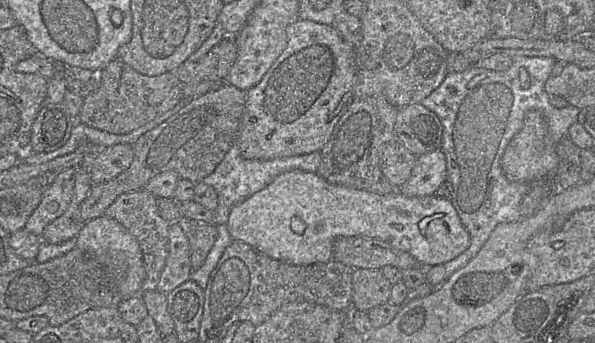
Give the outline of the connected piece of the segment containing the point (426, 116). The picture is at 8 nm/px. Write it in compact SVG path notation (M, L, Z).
M414 103L399 108L394 133L395 139L417 157L440 148L442 125L435 113Z

